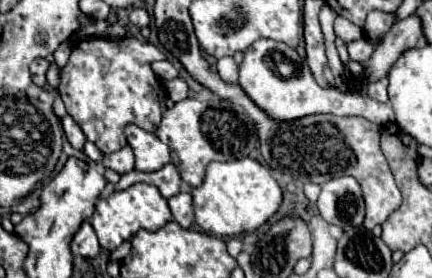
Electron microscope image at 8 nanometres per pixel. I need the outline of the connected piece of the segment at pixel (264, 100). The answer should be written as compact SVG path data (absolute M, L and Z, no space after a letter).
M257 40L245 52L243 64L239 68L239 84L245 90L245 94L255 102L255 106L265 110L265 114L269 114L269 118L273 120L291 122L309 114L333 112L339 116L363 116L365 120L381 128L395 122L395 114L389 104L381 104L369 96L341 94L337 88L321 88L315 82L305 58L301 58L297 50L275 40Z

